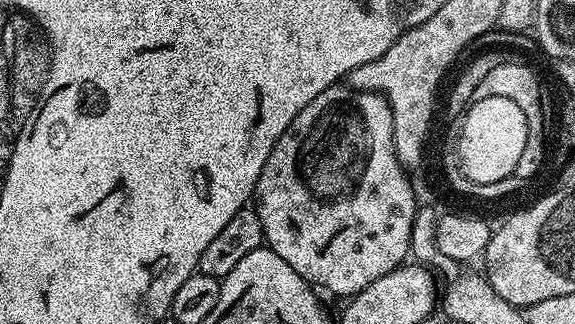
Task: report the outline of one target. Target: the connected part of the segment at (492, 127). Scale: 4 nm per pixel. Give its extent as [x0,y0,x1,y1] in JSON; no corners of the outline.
[456,96,526,186]

